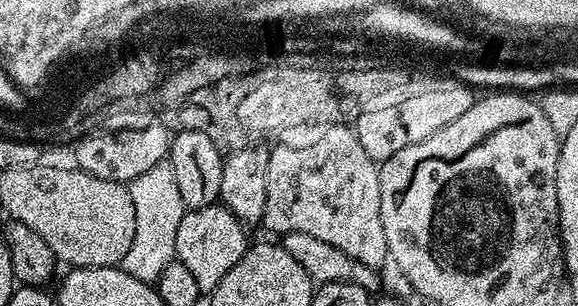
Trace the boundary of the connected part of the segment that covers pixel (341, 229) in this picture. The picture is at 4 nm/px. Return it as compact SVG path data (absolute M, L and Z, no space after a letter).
M341 125L338 127L325 127L319 132L320 135L313 143L308 143L305 147L275 147L270 150L270 173L266 173L266 209L264 210L264 218L262 220L263 226L268 226L270 230L277 231L280 237L289 235L290 233L307 233L310 237L318 237L318 241L326 241L326 245L334 245L334 249L342 249L342 253L346 253L346 257L350 257L354 261L358 261L362 265L367 267L375 267L377 269L383 268L382 265L385 262L389 262L390 256L388 254L388 246L386 245L386 229L382 229L382 189L380 188L380 169L377 163L366 154L366 149L362 149L362 141L358 141L355 130L351 126Z

